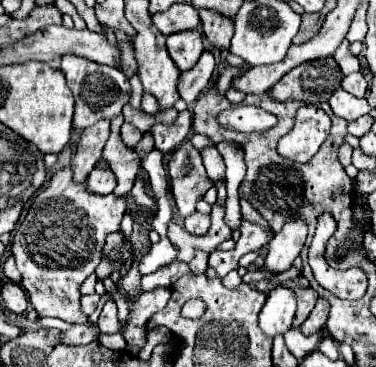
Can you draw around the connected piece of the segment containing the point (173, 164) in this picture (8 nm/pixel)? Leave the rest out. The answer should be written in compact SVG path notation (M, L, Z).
M190 140L182 142L170 156L168 174L178 214L186 218L196 210L196 202L214 186L202 166L200 152L190 146Z

